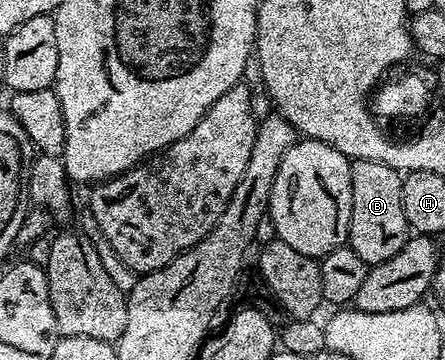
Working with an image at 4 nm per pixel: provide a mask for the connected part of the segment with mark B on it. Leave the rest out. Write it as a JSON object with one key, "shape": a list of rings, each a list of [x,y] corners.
{"shape":[[[351,161],[351,217],[347,238],[349,247],[368,266],[380,264],[397,254],[409,238],[405,206],[401,202],[403,176],[381,162]]]}

